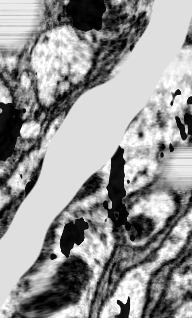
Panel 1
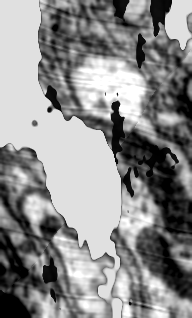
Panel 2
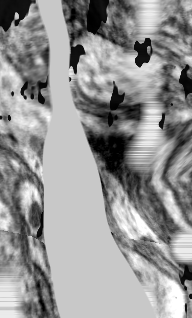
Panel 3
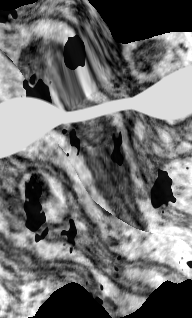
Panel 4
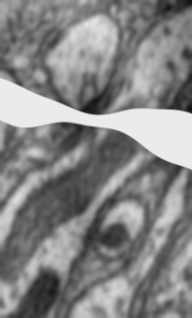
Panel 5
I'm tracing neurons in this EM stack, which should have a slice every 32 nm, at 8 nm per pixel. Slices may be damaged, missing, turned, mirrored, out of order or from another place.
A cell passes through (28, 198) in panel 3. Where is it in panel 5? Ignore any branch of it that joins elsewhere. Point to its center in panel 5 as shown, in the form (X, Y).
(122, 223)

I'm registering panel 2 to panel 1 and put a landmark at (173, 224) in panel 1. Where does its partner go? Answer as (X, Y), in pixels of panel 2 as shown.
(23, 229)

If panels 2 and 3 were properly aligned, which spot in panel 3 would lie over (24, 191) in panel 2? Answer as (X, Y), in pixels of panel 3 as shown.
(17, 176)

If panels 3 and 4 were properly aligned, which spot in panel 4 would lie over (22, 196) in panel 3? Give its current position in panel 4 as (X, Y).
(50, 220)

